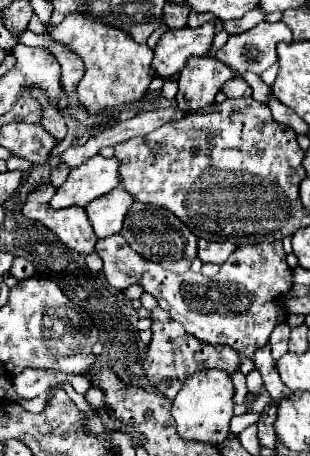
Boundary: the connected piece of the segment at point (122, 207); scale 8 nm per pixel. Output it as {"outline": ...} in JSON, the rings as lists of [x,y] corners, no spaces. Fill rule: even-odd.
{"outline":[[[121,185],[119,189],[113,189],[111,193],[105,193],[103,197],[91,201],[91,205],[87,205],[85,211],[93,225],[95,235],[103,239],[113,233],[119,233],[131,205],[133,205],[131,195]]]}

